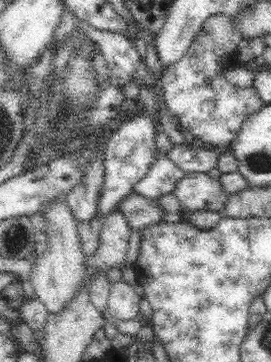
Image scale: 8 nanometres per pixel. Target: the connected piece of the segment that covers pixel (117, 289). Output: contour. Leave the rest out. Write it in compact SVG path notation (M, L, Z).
M123 281L110 283L108 310L109 314L121 321L141 318L140 297L131 285Z

